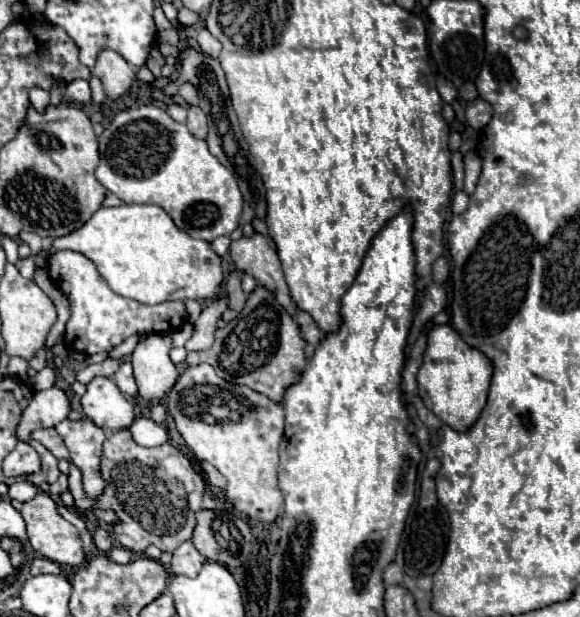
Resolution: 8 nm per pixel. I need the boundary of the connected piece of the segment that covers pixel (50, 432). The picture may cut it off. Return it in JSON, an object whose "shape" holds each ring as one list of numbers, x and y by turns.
{"shape":[[37,429,37,433,31,433,33,439,37,439,39,443,43,443,57,459,67,459,71,463,69,451,63,445,63,439,55,433,55,429]]}

